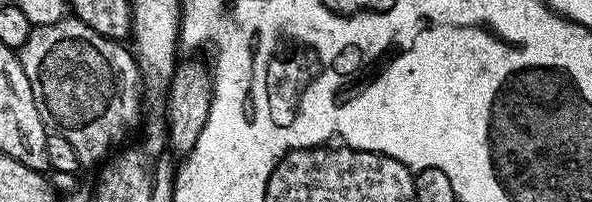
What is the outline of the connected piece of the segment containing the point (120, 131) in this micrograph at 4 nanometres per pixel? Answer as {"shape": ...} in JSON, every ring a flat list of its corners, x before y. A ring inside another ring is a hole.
{"shape":[[65,18,53,25,33,27,25,44,18,49,20,65,22,70,26,70,26,78,30,78,30,90,34,90,34,106,38,106,44,127,55,135,66,138,66,142,74,146,74,154,78,154,81,169,95,169,103,165,125,143,123,140,135,130,136,123,137,128,141,123,140,66,135,55,124,47,121,41,106,38,98,34,98,30,90,30,86,22]]}

